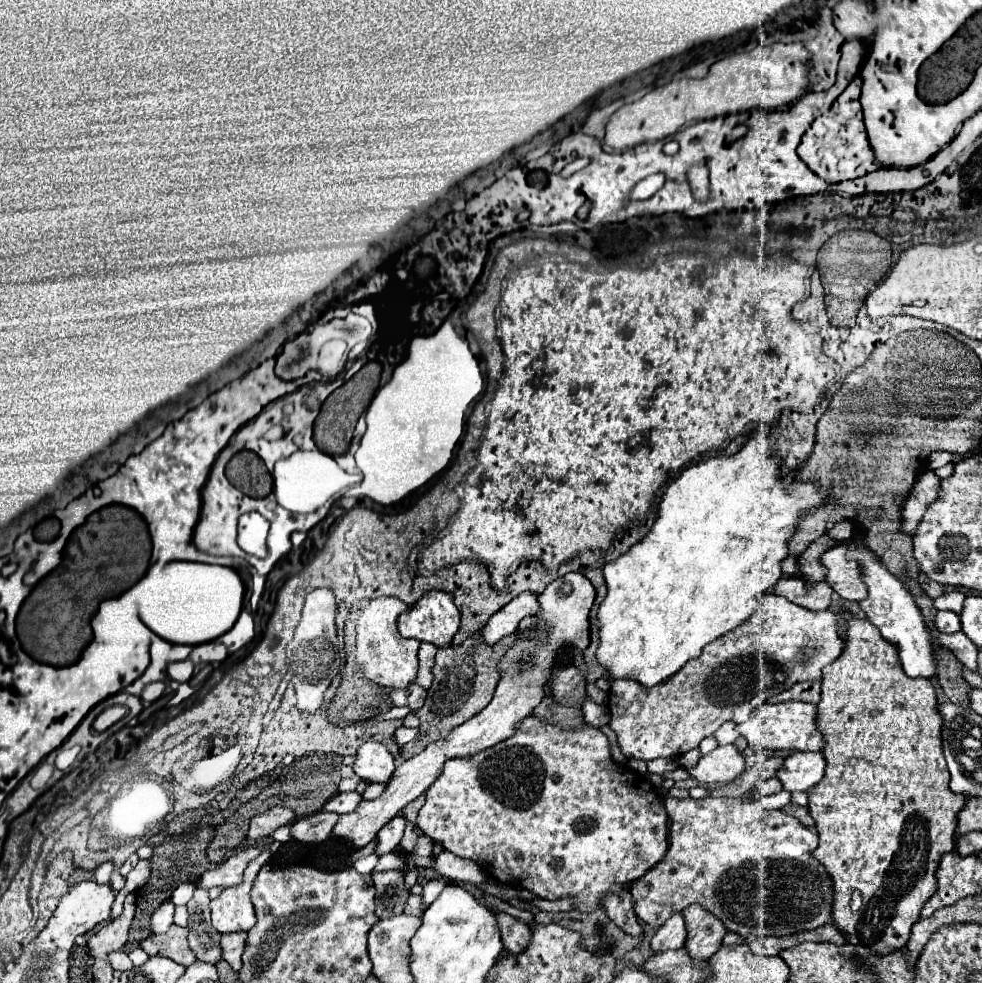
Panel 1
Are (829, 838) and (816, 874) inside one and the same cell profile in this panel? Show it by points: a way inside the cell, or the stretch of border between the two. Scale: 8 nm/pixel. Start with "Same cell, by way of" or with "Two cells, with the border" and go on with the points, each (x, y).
Two cells, with the border (816, 830), (819, 835), (819, 843), (816, 849), (814, 849), (813, 854), (817, 862), (822, 863), (826, 867), (831, 878), (834, 880), (834, 896)

